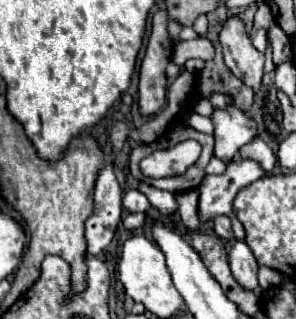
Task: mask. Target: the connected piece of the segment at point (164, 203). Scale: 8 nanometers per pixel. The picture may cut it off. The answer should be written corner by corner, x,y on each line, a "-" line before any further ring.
139,183
139,191
147,195
147,199
151,201
153,207
157,207
163,215
171,215
175,209
177,209
177,201
175,201
175,195
169,193
169,191
161,191
153,185
147,185
147,183

